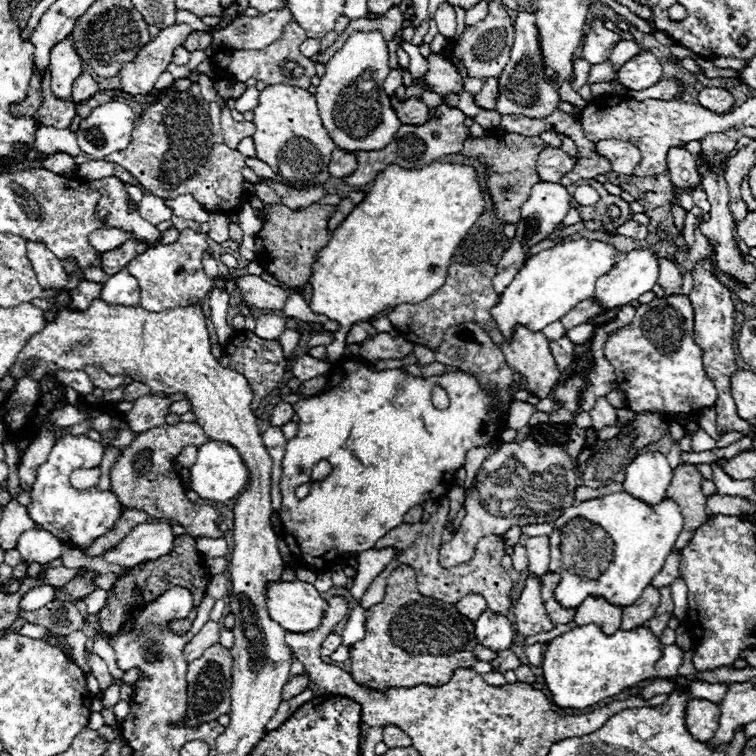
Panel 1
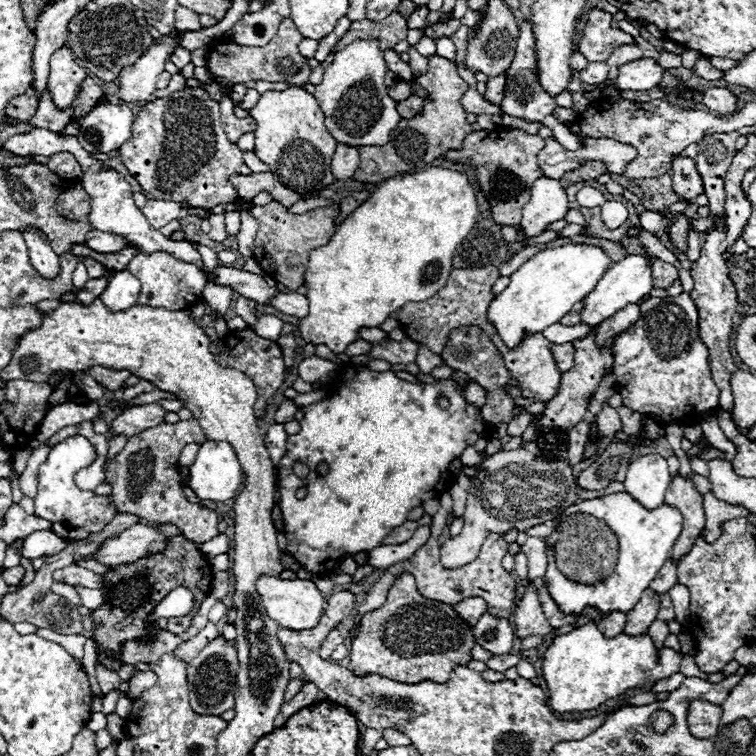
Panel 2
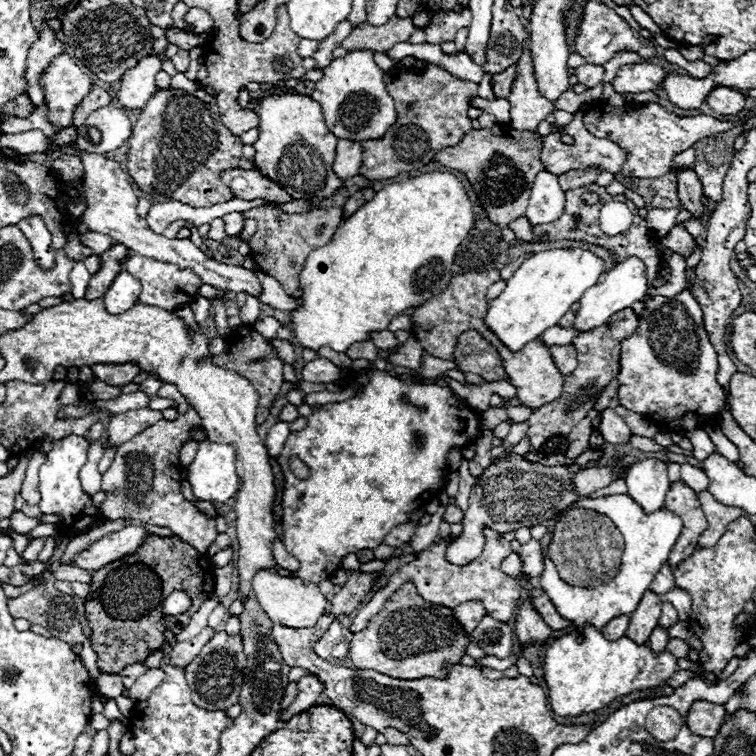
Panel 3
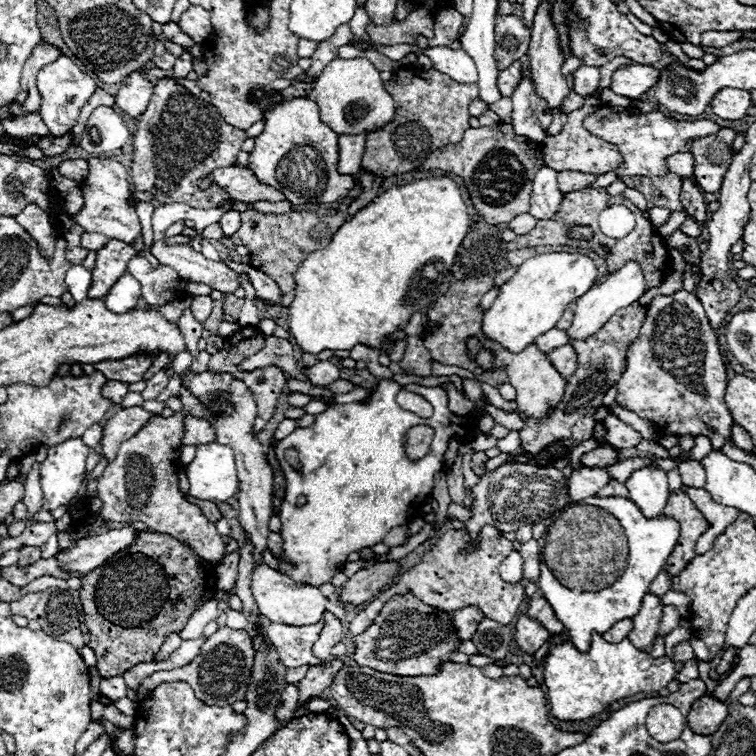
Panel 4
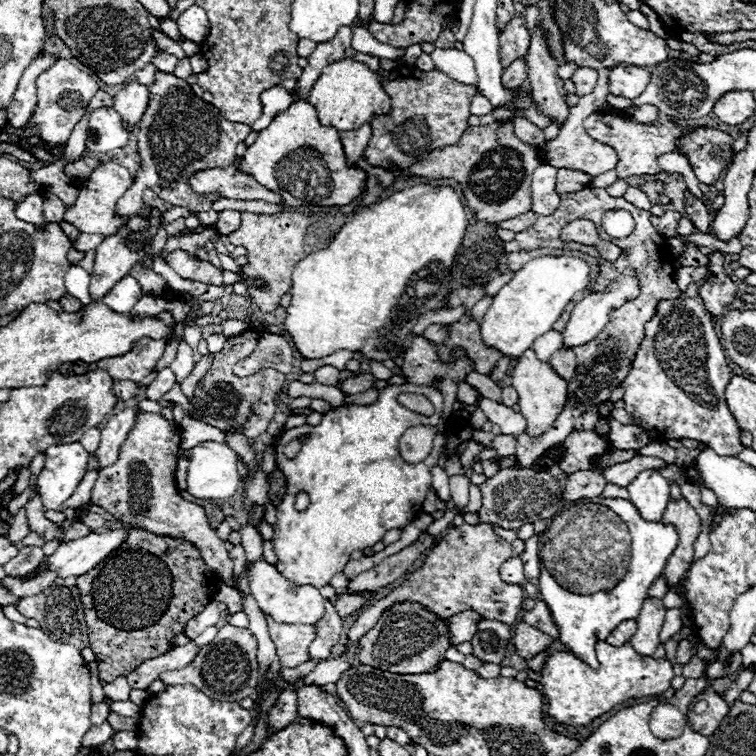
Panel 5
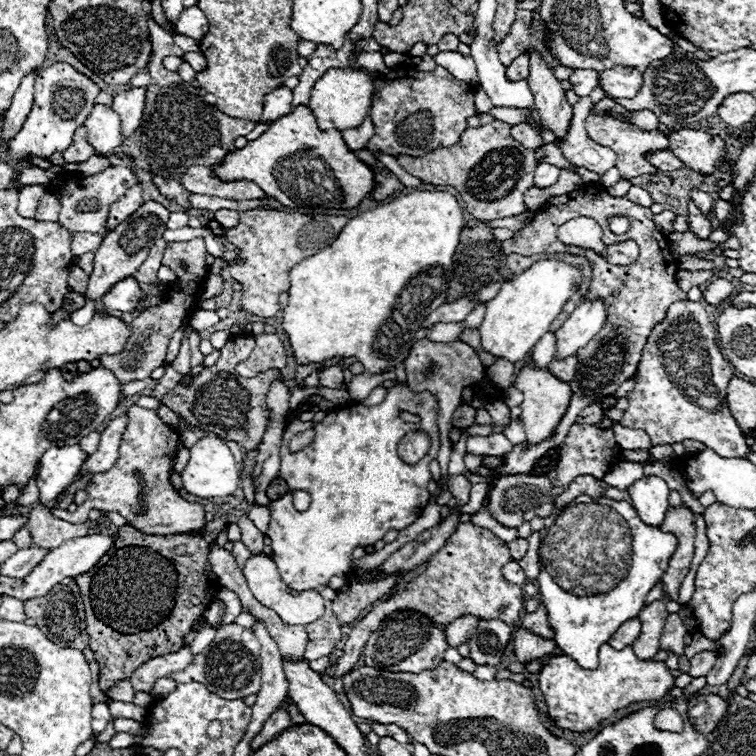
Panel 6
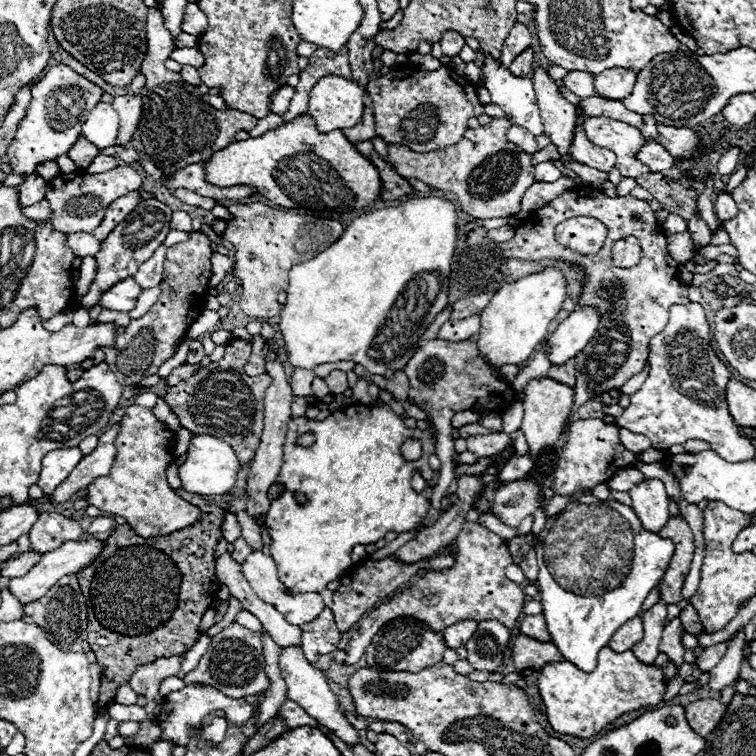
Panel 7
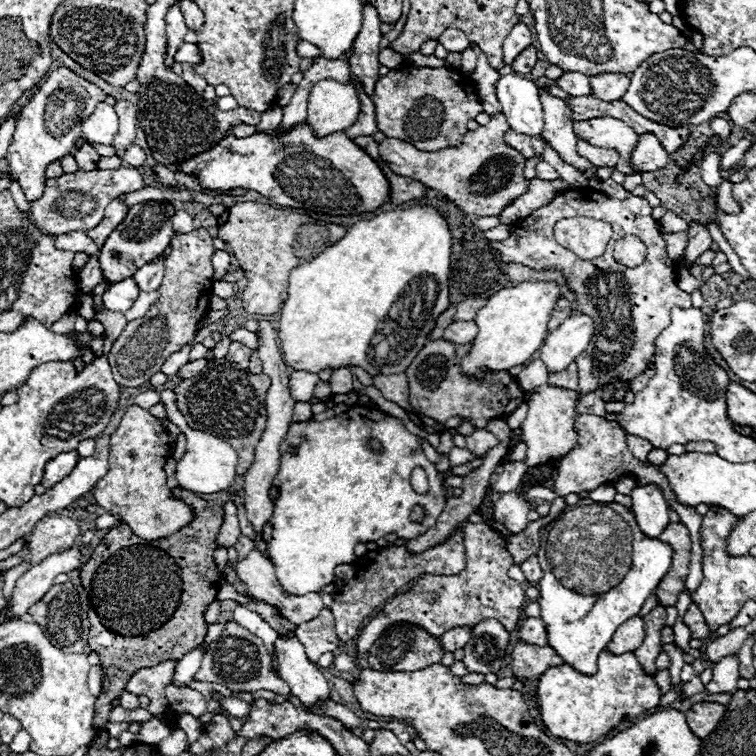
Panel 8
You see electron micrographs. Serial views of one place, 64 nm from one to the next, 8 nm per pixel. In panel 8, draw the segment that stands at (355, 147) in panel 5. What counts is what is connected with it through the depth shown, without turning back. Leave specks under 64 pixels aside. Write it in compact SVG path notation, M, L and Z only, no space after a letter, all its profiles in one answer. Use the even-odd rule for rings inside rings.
M354 84L356 90L358 90L358 96L360 96L360 116L358 120L344 130L346 136L350 136L350 140L354 140L356 136L374 136L378 132L376 128L376 114L374 114L374 104L372 104L372 98L362 90L360 84Z

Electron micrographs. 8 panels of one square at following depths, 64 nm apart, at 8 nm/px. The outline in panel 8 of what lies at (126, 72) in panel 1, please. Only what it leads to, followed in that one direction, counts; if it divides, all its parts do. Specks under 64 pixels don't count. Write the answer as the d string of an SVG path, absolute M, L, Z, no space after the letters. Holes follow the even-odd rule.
M118 100L114 104L114 110L120 118L120 132L118 136L114 136L112 146L116 150L126 150L128 146L132 146L134 136L136 136L136 124L138 124L138 106L128 102L128 100Z

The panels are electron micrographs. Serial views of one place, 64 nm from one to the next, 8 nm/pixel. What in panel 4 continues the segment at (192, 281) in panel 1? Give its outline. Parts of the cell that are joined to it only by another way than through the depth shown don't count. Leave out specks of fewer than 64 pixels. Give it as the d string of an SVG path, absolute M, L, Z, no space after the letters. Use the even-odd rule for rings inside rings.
M134 256L126 268L142 288L142 300L148 306L164 306L168 302L178 300L182 294L180 288L180 274L170 266L158 266L154 268L150 262L146 262L144 256Z

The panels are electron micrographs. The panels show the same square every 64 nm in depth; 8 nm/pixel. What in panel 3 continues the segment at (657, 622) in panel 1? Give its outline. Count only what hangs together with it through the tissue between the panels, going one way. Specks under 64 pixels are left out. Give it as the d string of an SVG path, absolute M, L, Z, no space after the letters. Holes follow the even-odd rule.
M658 624L658 628L654 628L654 632L650 634L650 648L654 650L654 654L658 654L666 650L666 642L668 642L668 630Z

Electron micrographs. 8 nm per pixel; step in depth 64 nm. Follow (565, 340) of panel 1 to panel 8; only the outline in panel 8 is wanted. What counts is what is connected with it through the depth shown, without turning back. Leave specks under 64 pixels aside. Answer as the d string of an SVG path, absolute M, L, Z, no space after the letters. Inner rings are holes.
M570 364L570 368L566 368L566 372L554 372L548 376L548 382L566 390L578 390L578 372L576 372L576 364Z

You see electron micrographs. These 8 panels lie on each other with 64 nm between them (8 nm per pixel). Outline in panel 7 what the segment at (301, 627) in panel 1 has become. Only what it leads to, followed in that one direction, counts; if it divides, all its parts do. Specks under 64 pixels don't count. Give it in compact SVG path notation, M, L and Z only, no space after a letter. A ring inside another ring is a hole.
M252 552L246 562L242 564L242 574L246 576L246 580L250 582L252 590L256 592L256 596L260 600L264 600L266 604L272 604L290 624L302 626L306 622L312 622L314 618L318 618L318 614L324 610L324 602L322 596L316 592L306 592L306 594L290 594L288 588L278 580L278 572L276 572L276 564L274 560L266 554L266 552Z

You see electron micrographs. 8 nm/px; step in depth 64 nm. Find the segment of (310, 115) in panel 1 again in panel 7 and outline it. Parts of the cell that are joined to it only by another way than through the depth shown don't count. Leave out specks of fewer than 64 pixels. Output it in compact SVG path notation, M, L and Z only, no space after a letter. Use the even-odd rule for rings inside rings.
M308 114L296 116L290 122L284 122L276 130L270 130L258 138L248 138L244 142L232 142L228 148L216 152L212 160L206 164L206 180L216 186L238 186L248 184L256 186L262 196L284 206L284 208L320 208L336 210L336 212L352 212L360 208L372 206L380 196L380 176L374 164L366 160L340 130L334 132L318 132L314 120Z

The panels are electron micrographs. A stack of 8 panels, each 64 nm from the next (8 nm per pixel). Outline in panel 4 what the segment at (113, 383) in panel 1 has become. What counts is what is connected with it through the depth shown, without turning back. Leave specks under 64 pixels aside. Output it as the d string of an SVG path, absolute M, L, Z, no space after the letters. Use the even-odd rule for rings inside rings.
M130 356L126 360L106 360L102 364L94 364L94 368L98 372L102 372L106 376L106 380L114 380L114 382L140 382L142 374L152 366L156 358L154 356Z

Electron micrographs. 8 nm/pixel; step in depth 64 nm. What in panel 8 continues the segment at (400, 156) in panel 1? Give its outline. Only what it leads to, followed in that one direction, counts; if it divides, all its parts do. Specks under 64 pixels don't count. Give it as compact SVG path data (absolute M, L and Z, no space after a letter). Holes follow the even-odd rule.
M406 65L392 69L378 78L376 90L370 98L374 100L376 108L378 130L384 132L386 138L406 140L408 144L424 152L462 144L464 134L468 132L468 120L476 118L482 112L480 98L470 79L464 78L464 74L456 74L450 68Z

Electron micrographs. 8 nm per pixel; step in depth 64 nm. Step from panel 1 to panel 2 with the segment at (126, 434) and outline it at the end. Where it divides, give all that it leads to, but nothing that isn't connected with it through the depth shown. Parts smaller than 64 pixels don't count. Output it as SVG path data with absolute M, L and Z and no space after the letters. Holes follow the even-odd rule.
M114 436L112 440L110 440L110 450L108 450L108 462L104 464L104 468L114 460L114 456L126 446L126 442L128 442L128 436Z

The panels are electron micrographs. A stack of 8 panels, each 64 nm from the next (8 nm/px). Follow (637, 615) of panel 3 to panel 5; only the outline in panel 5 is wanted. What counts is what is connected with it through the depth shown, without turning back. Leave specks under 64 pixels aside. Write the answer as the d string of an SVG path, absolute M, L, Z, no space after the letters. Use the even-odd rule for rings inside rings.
M646 598L642 612L636 618L638 628L636 628L634 636L630 638L632 648L636 652L640 652L642 656L652 656L656 646L660 644L658 634L664 624L664 614L666 614L666 608L660 598Z

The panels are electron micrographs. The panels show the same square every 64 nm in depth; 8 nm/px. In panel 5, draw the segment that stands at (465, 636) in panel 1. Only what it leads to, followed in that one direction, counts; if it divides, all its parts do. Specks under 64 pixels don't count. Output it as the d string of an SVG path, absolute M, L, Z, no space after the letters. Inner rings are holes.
M398 602L392 604L386 612L382 612L376 626L370 632L366 632L366 636L362 636L358 660L360 664L384 672L424 674L424 672L434 672L438 668L450 646L452 646L450 630L446 620L434 616L434 612L422 608L422 604Z

